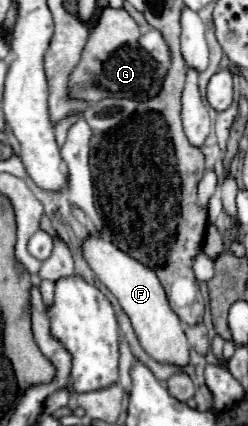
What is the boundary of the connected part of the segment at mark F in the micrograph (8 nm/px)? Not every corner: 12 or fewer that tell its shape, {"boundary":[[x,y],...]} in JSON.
{"boundary":[[100,232],[88,266],[130,316],[146,354],[188,366],[190,348],[156,272]]}

